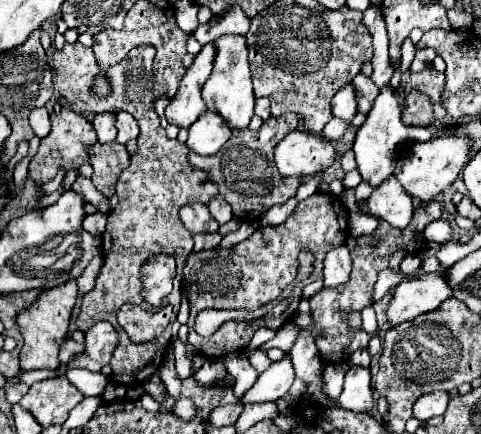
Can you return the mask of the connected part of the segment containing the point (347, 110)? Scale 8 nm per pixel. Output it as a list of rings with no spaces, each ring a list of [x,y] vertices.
[[[345,86],[343,90],[339,90],[333,100],[331,100],[331,112],[333,116],[345,120],[345,122],[351,122],[353,116],[357,114],[357,100],[355,100],[355,90],[353,86]]]

